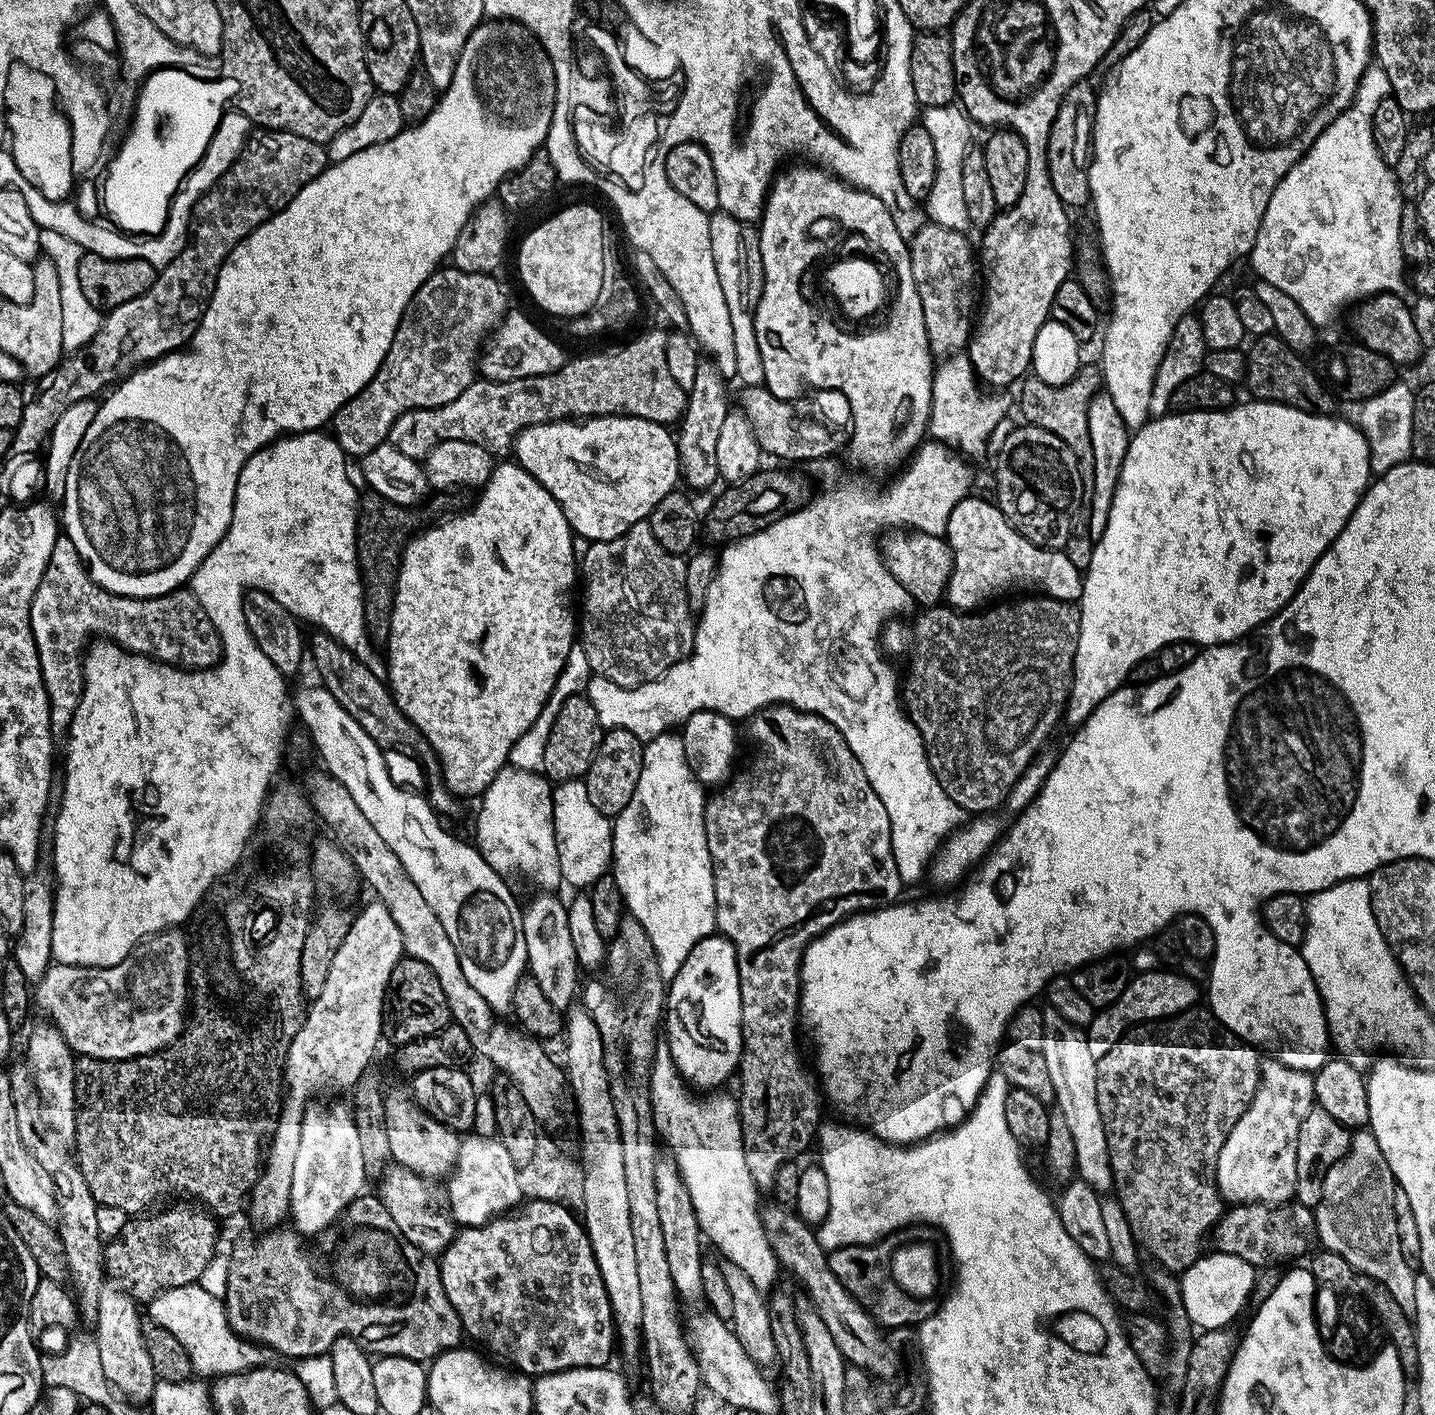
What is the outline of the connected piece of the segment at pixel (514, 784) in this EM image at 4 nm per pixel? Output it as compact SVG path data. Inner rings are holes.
M505 766L479 797L480 813L476 816L474 843L482 858L501 876L511 877L511 872L525 876L540 890L556 890L562 884L554 838L552 790L547 776Z

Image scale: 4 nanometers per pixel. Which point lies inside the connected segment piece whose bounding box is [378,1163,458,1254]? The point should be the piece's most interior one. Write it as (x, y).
(408, 1196)

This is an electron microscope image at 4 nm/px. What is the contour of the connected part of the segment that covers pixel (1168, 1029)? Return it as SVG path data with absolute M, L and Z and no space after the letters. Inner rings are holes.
M1193 1006L1187 1012L1179 1012L1177 1016L1167 1016L1165 1020L1150 1020L1146 1024L1138 1024L1136 1027L1128 1029L1124 1037L1118 1042L1114 1042L1114 1046L1110 1046L1110 1050L1106 1050L1104 1057L1096 1061L1096 1100L1102 1116L1102 1124L1104 1124L1106 1142L1108 1142L1115 1199L1118 1200L1126 1214L1137 1245L1147 1255L1149 1252L1157 1260L1155 1263L1161 1269L1167 1269L1173 1274L1183 1273L1184 1269L1190 1267L1195 1260L1200 1259L1202 1255L1200 1247L1206 1244L1206 1237L1215 1228L1225 1211L1226 1204L1217 1190L1216 1184L1218 1154L1221 1153L1222 1146L1225 1144L1226 1138L1229 1137L1230 1130L1234 1128L1235 1122L1249 1108L1260 1085L1262 1056L1259 1054L1261 1055L1261 1053L1253 1045L1241 1040L1231 1030L1225 1028L1212 1015L1211 1011L1201 1008Z

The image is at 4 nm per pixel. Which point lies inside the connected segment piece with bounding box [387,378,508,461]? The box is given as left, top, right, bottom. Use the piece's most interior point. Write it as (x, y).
(481, 408)

